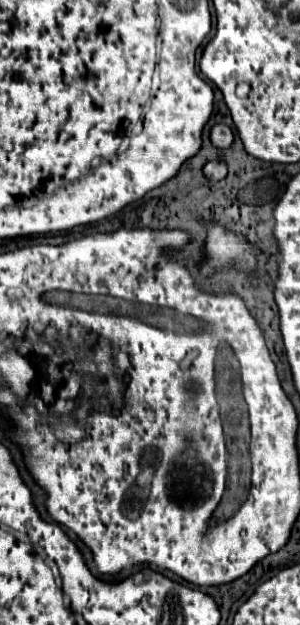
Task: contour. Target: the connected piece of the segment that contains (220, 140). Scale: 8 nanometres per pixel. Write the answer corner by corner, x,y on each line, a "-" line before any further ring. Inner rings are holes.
218,123
218,125
214,125
210,129
210,141
218,149
228,149
232,145
232,141
234,141
234,133
232,133
232,129
228,125

